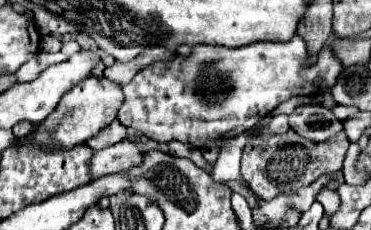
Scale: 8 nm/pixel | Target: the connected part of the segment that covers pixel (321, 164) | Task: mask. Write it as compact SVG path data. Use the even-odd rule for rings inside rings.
M293 130L285 132L285 134L273 134L269 138L265 136L251 136L247 146L243 148L243 158L241 158L241 174L243 180L247 182L247 186L263 200L271 200L279 194L287 194L287 192L297 192L301 188L305 188L307 184L315 182L321 174L327 172L337 172L343 168L343 160L349 148L349 140L331 140L331 142L311 142L299 134L295 134Z

